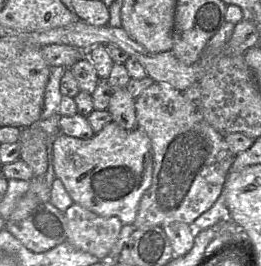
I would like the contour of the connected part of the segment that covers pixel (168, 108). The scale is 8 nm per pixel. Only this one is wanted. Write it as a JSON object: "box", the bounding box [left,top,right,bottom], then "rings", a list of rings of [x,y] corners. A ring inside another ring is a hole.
{"box":[133,82,237,229],"rings":[[[154,82],[146,88],[135,98],[135,110],[137,127],[142,129],[151,141],[153,171],[151,184],[141,197],[133,225],[139,229],[146,226],[162,226],[173,221],[191,224],[221,195],[237,154],[228,148],[224,135],[205,121],[197,105],[167,83]]]}

